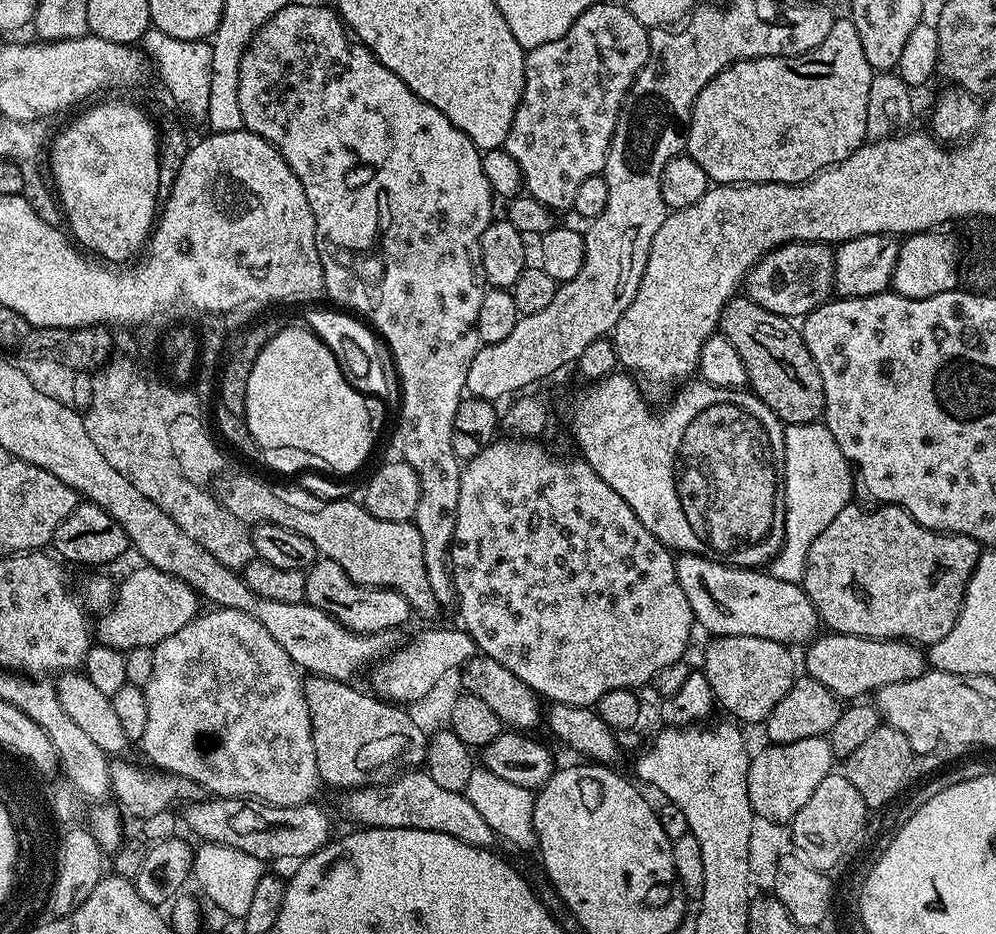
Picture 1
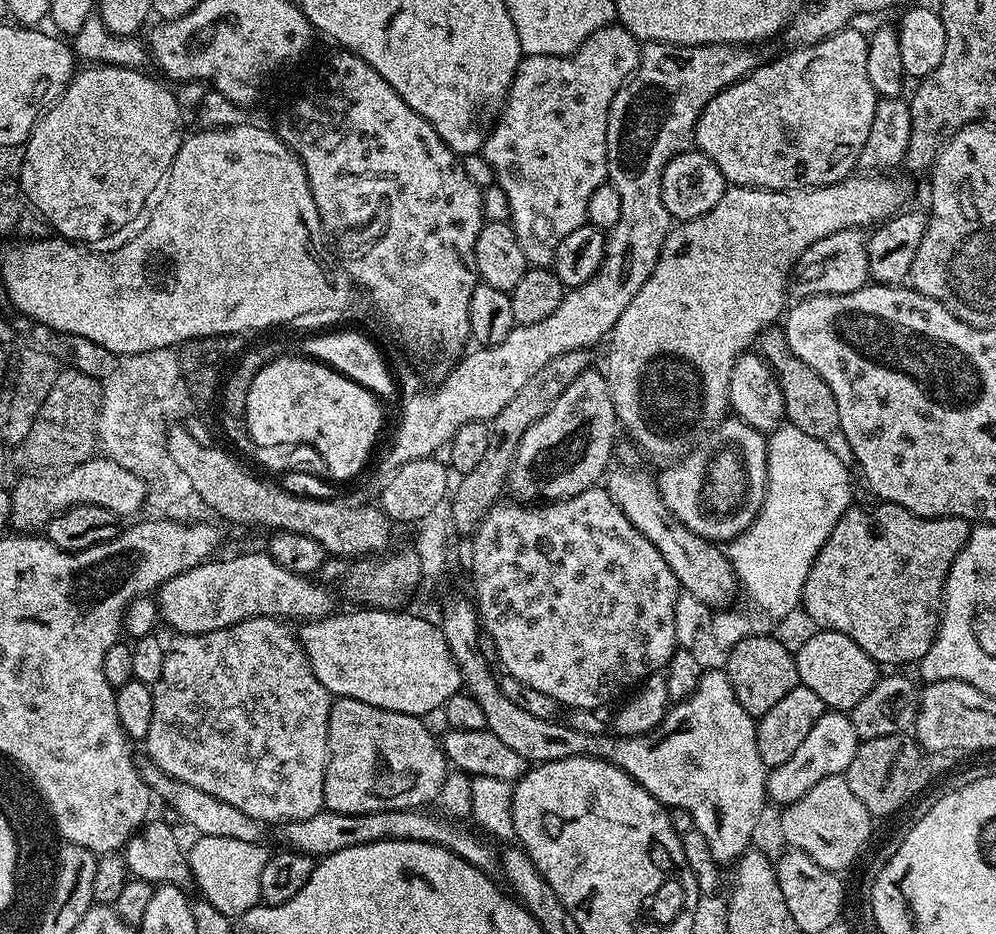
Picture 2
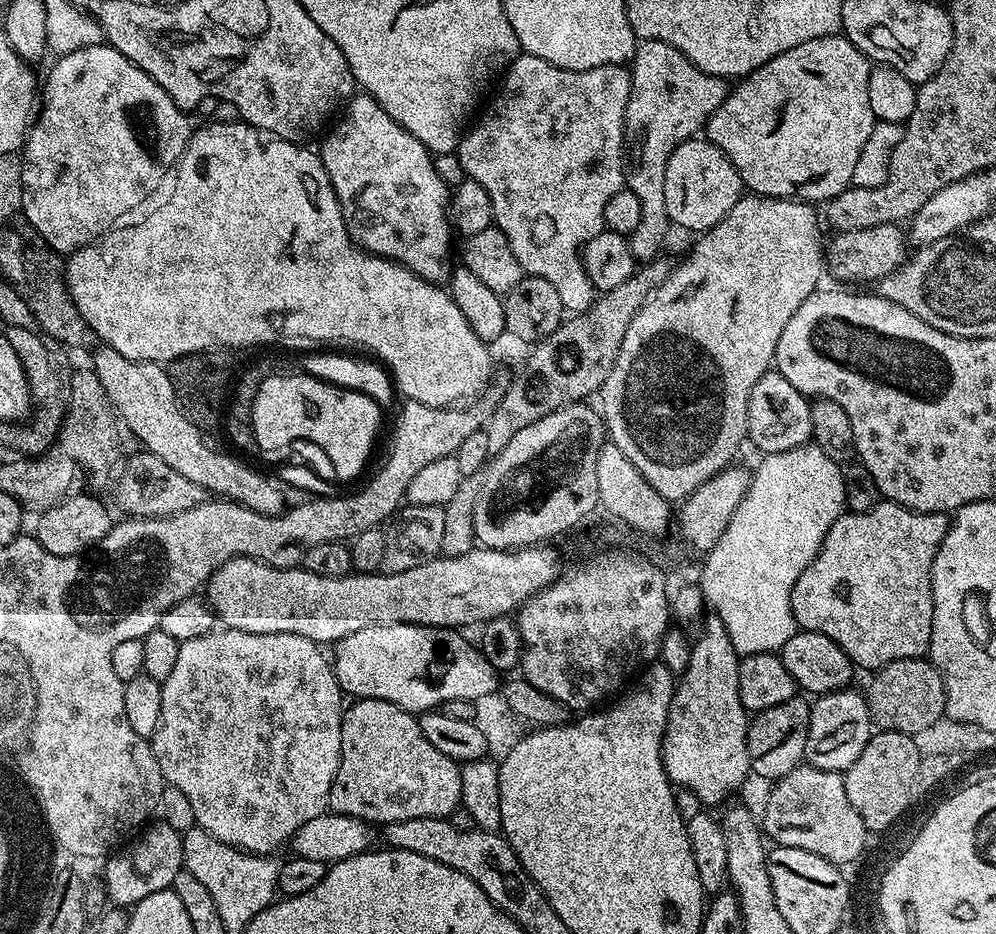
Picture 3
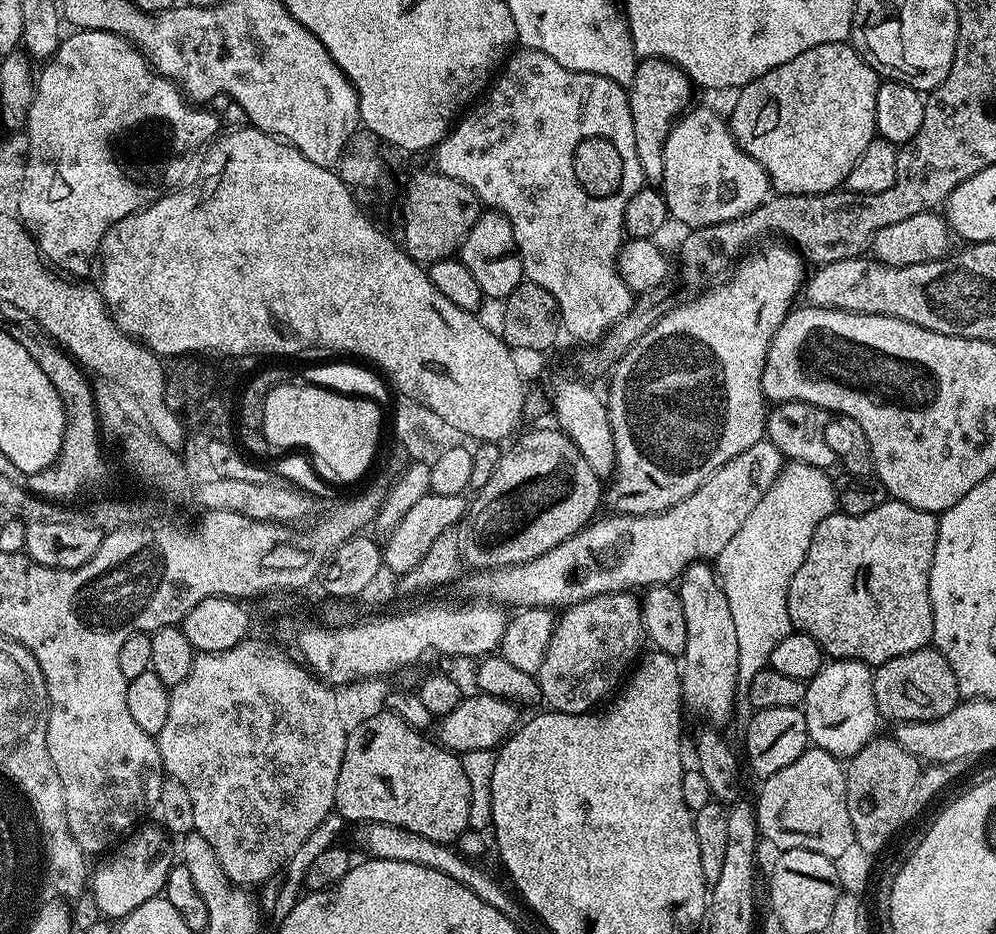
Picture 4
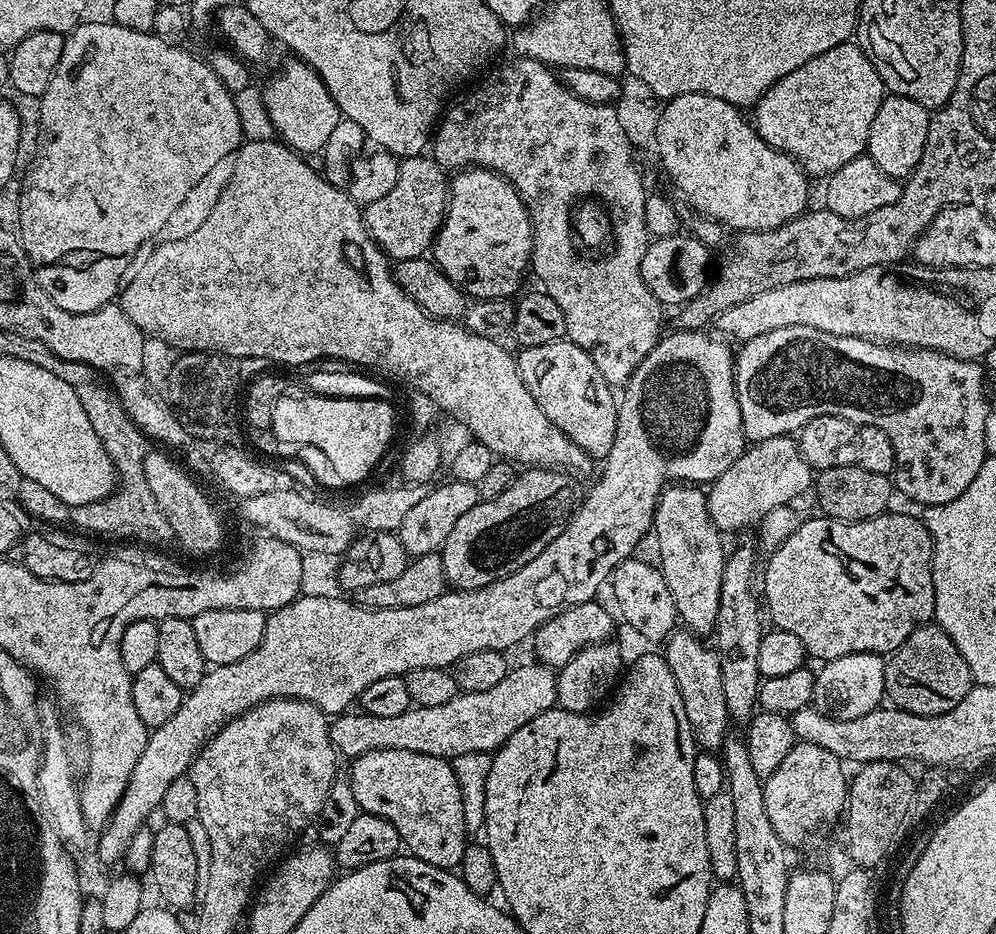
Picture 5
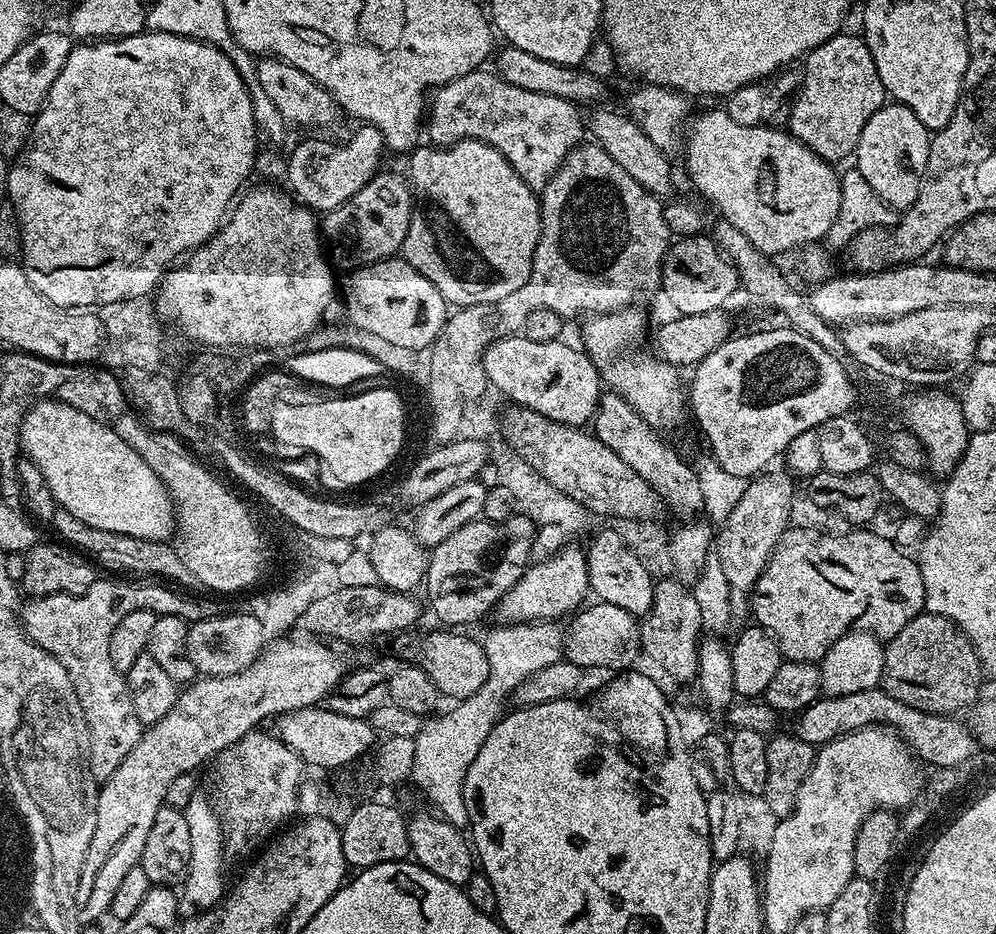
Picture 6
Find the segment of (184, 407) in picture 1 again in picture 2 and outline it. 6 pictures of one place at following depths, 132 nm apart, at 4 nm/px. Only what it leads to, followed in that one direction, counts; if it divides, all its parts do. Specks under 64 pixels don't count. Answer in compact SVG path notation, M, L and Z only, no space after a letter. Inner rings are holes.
M153 350L140 352L138 355L121 357L117 361L114 374L101 385L100 410L98 426L96 427L97 447L101 455L108 460L125 466L126 470L137 474L144 480L148 494L145 509L150 510L153 519L172 520L180 523L195 523L203 521L209 515L210 509L197 494L191 479L179 469L178 462L170 457L168 448L168 429L172 423L187 419L184 410L188 408L188 398L184 386L178 376L178 368L174 356L170 352L154 352Z

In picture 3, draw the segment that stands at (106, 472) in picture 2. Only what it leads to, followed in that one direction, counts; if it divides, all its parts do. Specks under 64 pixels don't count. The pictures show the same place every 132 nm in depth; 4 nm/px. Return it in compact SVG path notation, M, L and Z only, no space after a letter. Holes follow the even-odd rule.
M140 450L137 456L131 456L127 457L123 465L124 473L122 468L114 480L116 504L129 517L147 518L182 514L209 499L210 493L202 486L198 486L198 482L190 482L190 478L182 478L178 470L170 470L170 466L166 466L166 462L162 462L162 458L158 458L154 453Z

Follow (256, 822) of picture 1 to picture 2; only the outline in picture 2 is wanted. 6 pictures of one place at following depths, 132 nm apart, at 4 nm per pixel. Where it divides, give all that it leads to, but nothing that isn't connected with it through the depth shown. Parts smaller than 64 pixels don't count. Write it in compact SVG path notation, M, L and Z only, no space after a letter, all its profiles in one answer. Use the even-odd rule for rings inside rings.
M403 808L402 810L378 810L377 812L363 812L362 814L342 814L321 810L305 820L290 820L283 825L284 840L289 849L294 852L304 852L313 858L323 858L334 854L338 850L346 850L350 846L362 846L370 842L383 840L401 840L402 842L430 842L458 854L470 866L492 874L501 867L502 860L491 848L493 845L487 839L481 838L475 831L463 832L455 823L447 819L439 820L430 816L426 810Z

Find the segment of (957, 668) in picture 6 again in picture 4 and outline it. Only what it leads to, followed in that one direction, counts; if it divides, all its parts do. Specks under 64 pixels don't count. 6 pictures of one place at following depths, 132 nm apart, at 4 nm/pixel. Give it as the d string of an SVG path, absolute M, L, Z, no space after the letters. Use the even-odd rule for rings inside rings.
M935 646L919 648L910 654L902 654L898 658L890 658L890 662L879 665L875 669L872 681L876 691L876 710L881 717L889 716L892 722L905 720L934 720L950 714L954 706L959 704L962 697L960 687L956 681L954 670L950 662L939 652Z

